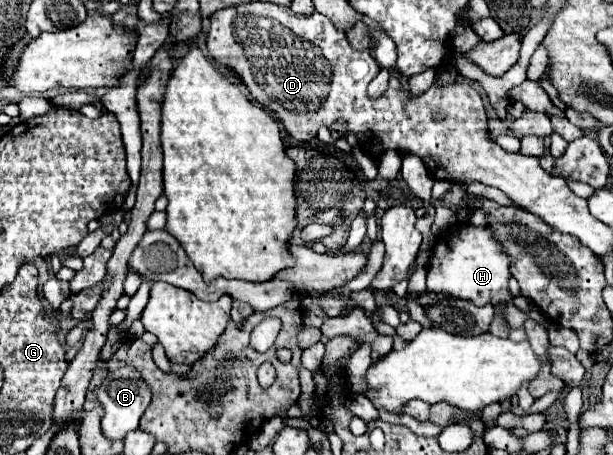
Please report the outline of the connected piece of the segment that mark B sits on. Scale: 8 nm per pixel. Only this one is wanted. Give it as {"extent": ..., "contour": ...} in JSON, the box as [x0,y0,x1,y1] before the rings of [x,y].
{"extent":[95,367,151,439],"contour":[[[123,367],[115,373],[109,373],[109,377],[95,389],[95,395],[105,409],[105,417],[101,421],[101,427],[109,439],[123,439],[129,431],[137,429],[139,419],[151,401],[149,385],[143,383],[141,373],[137,373],[137,369],[133,369],[133,367]]]}

